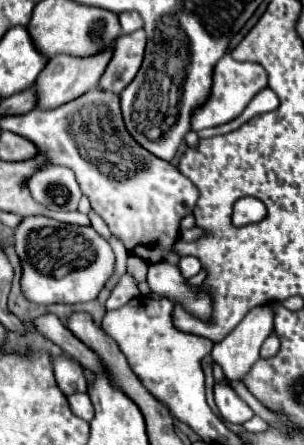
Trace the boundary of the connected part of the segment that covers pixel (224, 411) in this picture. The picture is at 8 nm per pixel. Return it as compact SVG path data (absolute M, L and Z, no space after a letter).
M226 379L214 387L214 399L216 399L216 407L220 415L226 421L246 423L248 419L254 417L254 411L232 391L232 387L228 387Z

